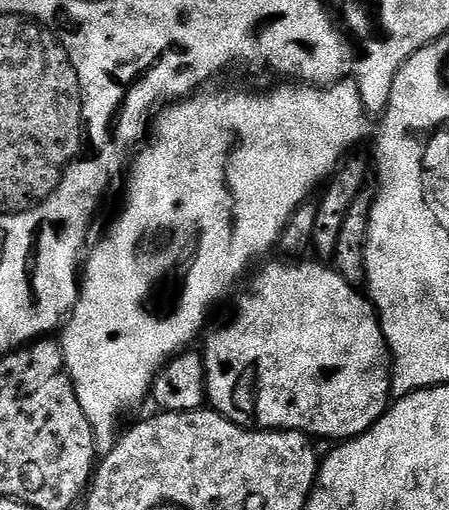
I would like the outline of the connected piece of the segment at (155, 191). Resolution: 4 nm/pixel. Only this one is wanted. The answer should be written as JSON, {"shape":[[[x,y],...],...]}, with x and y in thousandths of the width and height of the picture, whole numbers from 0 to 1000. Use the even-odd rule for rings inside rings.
{"shape":[[[784,159],[744,161],[739,169],[722,173],[699,173],[686,165],[626,165],[619,176],[599,176],[592,184],[508,184],[501,176],[474,176],[463,180],[441,180],[419,196],[394,196],[383,204],[370,206],[365,214],[347,225],[345,237],[336,247],[336,269],[330,273],[332,286],[316,284],[303,296],[301,308],[292,318],[292,331],[283,341],[283,367],[290,398],[303,406],[272,433],[274,447],[256,455],[256,473],[245,475],[229,494],[216,498],[216,514],[203,531],[203,545],[194,555],[178,555],[176,582],[169,600],[163,602],[163,625],[158,639],[140,649],[145,663],[145,722],[154,727],[154,743],[163,747],[167,776],[176,784],[176,800],[185,800],[185,816],[207,841],[207,867],[216,873],[218,892],[232,894],[256,878],[265,857],[261,833],[269,827],[269,818],[285,804],[296,804],[314,786],[334,778],[341,763],[341,745],[352,725],[376,708],[379,702],[392,702],[396,694],[419,688],[421,678],[439,663],[439,653],[457,639],[457,629],[465,624],[465,606],[535,549],[548,543],[546,527],[561,518],[570,506],[588,508],[599,488],[615,484],[633,455],[633,443],[641,439],[646,424],[661,410],[684,396],[688,378],[717,361],[731,359],[733,351],[751,337],[751,327],[759,324],[764,312],[788,292],[793,278],[804,278],[813,271],[813,206],[804,200],[804,182],[797,180],[793,167]],[[396,435],[412,443],[421,453],[410,459],[405,475],[410,480],[434,484],[439,500],[430,512],[430,537],[421,537],[421,563],[412,565],[412,592],[403,592],[403,608],[385,616],[385,631],[332,631],[332,616],[314,608],[314,584],[323,584],[323,569],[332,569],[332,537],[314,545],[314,529],[296,537],[296,529],[269,529],[269,522],[298,522],[305,510],[305,480],[314,459],[325,451],[359,447],[359,441],[385,443]]]}

